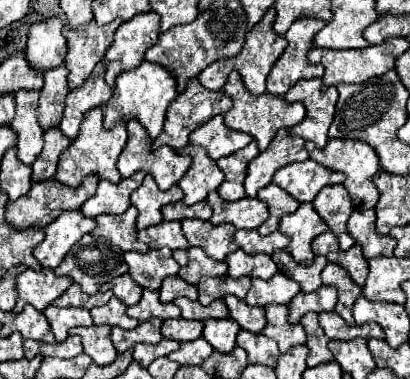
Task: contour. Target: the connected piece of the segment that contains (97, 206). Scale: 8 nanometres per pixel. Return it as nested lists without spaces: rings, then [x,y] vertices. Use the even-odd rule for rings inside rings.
[[[140,171],[140,181],[136,177],[122,179],[118,185],[100,179],[96,193],[82,205],[82,213],[86,217],[96,217],[100,213],[110,213],[110,215],[120,215],[130,207],[130,193],[140,187],[144,179],[144,173]]]

